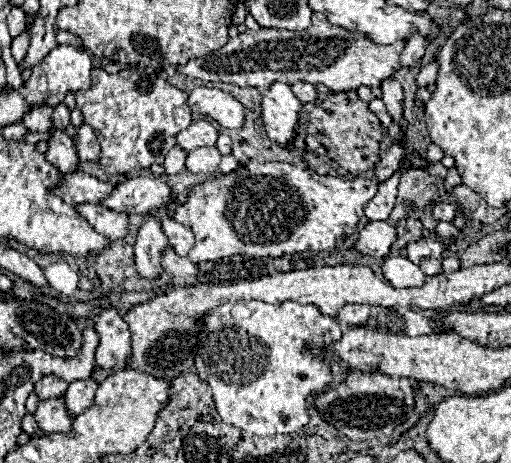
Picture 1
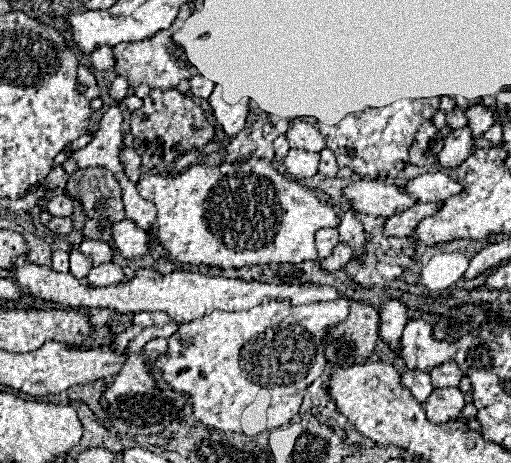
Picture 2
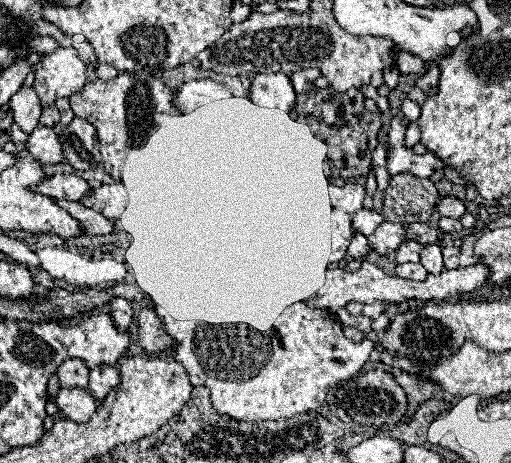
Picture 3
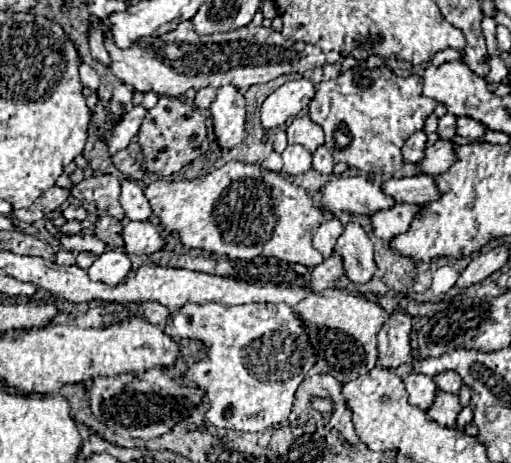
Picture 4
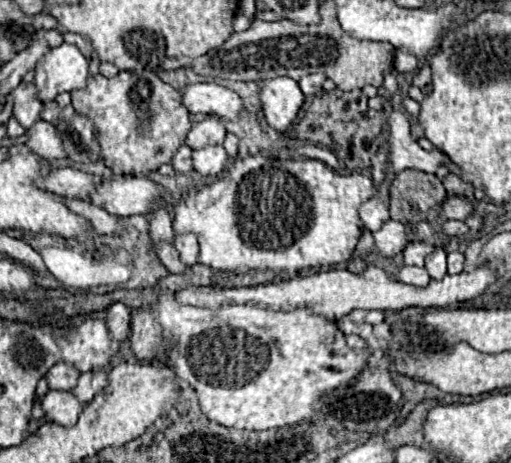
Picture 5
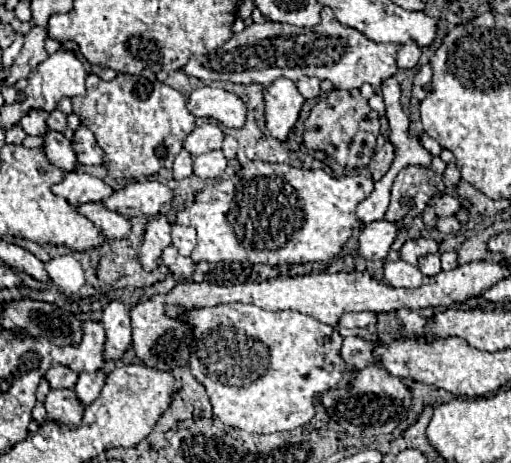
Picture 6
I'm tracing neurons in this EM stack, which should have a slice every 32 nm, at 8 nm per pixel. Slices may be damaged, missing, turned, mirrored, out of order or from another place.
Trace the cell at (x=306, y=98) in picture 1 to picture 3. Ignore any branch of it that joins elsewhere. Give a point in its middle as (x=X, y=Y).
(x=303, y=80)

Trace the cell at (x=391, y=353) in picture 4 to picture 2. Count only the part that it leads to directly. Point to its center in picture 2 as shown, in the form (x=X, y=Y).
(x=393, y=318)

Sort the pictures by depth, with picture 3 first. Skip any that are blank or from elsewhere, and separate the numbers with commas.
3, 5, 2, 6, 1, 4

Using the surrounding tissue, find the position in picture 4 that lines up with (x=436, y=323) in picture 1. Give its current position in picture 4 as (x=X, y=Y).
(x=73, y=316)

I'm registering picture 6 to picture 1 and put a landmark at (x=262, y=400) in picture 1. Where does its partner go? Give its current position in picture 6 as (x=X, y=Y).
(x=262, y=399)

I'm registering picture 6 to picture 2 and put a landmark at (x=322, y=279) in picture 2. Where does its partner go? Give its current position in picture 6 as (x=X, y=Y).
(x=188, y=279)

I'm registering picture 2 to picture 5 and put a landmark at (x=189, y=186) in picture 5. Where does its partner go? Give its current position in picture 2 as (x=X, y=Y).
(x=322, y=186)

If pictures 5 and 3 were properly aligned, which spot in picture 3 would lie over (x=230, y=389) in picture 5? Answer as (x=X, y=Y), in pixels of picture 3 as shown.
(x=237, y=382)

